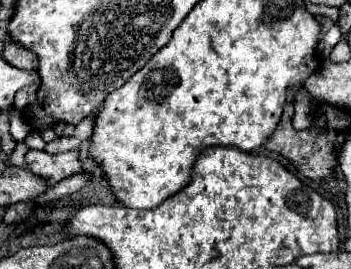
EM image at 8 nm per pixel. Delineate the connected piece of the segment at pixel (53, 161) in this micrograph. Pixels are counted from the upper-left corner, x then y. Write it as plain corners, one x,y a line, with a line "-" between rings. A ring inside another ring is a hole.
29,151
25,155
25,163
27,163
27,171
41,177
51,187
57,185
61,179
81,171
77,151
65,151
57,155
49,155
45,151

